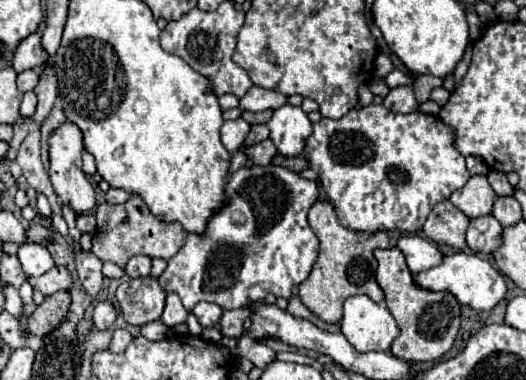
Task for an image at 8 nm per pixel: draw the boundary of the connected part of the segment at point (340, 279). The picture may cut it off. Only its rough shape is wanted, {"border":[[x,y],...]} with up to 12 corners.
{"border":[[317,200],[309,226],[319,256],[301,302],[337,324],[349,296],[383,302],[373,250],[385,232],[343,228]]}

